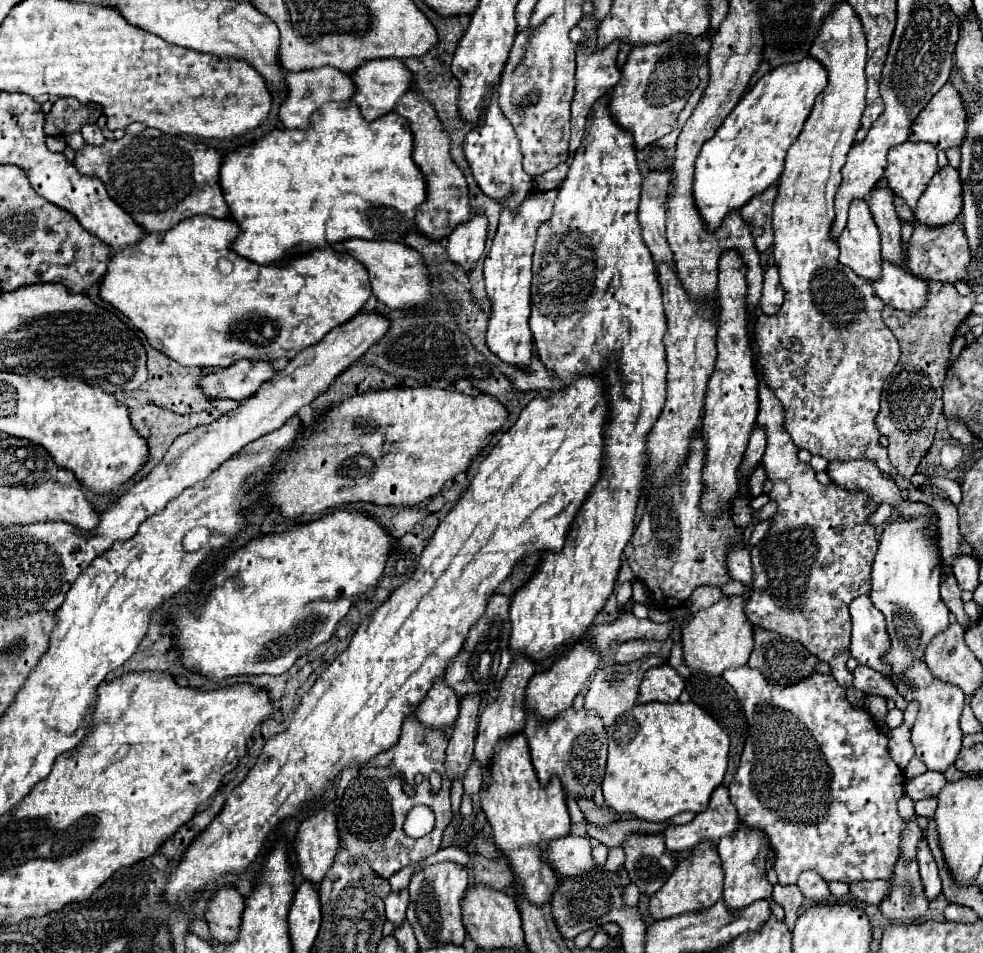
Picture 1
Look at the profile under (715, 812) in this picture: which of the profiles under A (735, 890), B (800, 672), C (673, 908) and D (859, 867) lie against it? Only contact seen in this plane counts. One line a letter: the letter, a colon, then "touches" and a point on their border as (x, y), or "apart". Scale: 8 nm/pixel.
A: touches (728, 836)
B: apart
C: touches (703, 843)
D: touches (733, 805)

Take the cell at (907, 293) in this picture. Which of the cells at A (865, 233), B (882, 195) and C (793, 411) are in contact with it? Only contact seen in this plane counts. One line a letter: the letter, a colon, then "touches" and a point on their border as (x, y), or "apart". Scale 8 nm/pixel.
A: touches (881, 272)
B: touches (894, 264)
C: touches (877, 294)

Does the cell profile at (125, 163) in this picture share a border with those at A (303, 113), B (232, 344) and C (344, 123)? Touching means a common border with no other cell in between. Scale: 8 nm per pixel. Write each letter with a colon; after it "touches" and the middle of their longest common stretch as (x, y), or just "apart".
A: apart
B: touches (186, 219)
C: touches (222, 188)

